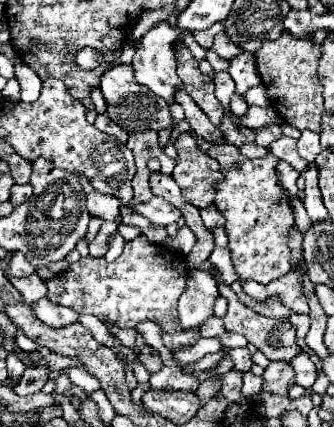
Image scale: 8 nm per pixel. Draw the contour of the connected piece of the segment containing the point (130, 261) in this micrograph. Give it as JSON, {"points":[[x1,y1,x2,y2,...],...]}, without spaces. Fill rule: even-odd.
{"points":[[143,235,141,237,137,237,135,241,131,241,131,243,125,243,125,249,123,249,123,253,113,261,113,263,107,263,103,257,99,257,99,259,95,259,95,257,85,257,85,259,79,259,75,265,71,265,67,271,63,271,63,273,59,273,59,277,55,277,55,279,49,279,47,281,47,287,49,287,49,293,47,293,47,297,53,301,53,303,57,303,57,305,63,305,63,307,69,307,69,309,73,309,73,311,77,311,79,315,95,315,97,319,101,319,101,321,109,321,109,323,113,323,113,325,117,325,117,327,135,327,137,323,141,323,141,321,155,321,161,329,163,329,163,341,167,343,167,347,169,349,175,349,175,347,179,347,179,345,193,345,197,339,199,339,199,327,191,327,189,331,187,329,181,329,179,327,179,313,177,313,177,301,179,301,179,297,181,297,181,293,187,289,187,275,189,275,189,267,187,267,187,261,185,261,185,255,179,255,179,251,171,251,171,249,167,249,167,247,157,247,157,245,151,245]]}

